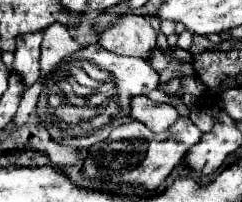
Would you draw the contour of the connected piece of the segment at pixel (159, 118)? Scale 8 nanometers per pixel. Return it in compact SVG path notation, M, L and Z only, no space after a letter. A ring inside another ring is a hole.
M135 96L131 100L131 114L129 116L133 120L145 124L153 132L167 130L179 118L179 114L173 106L153 102L147 96Z

